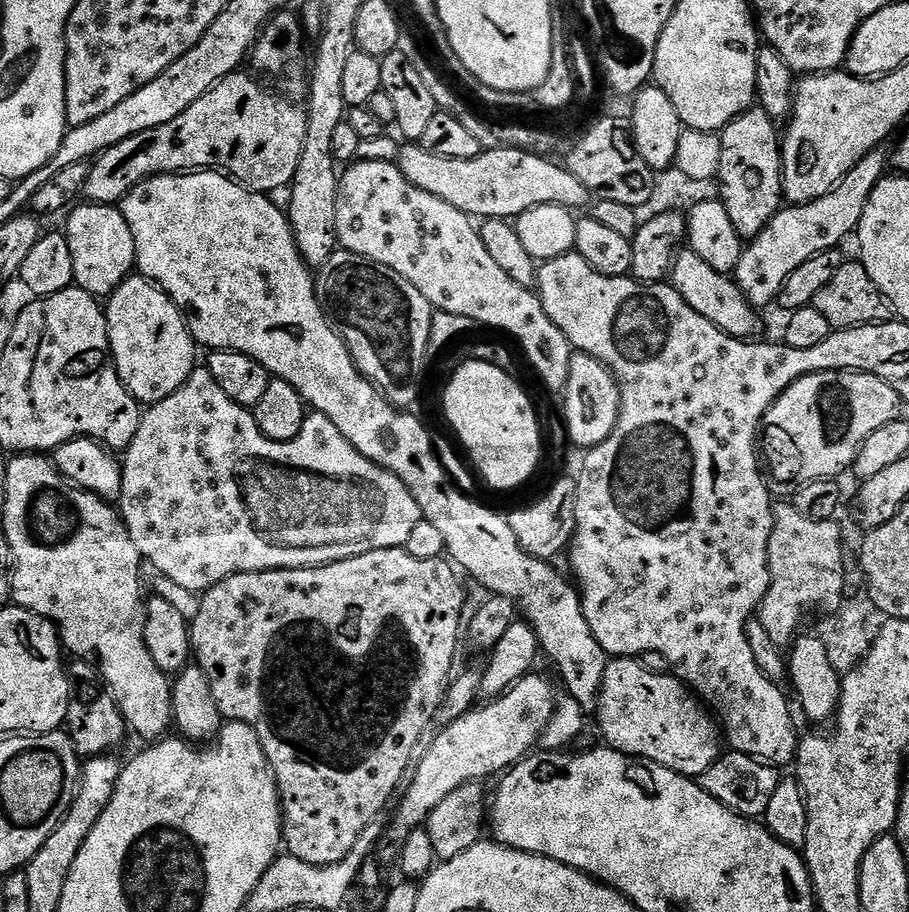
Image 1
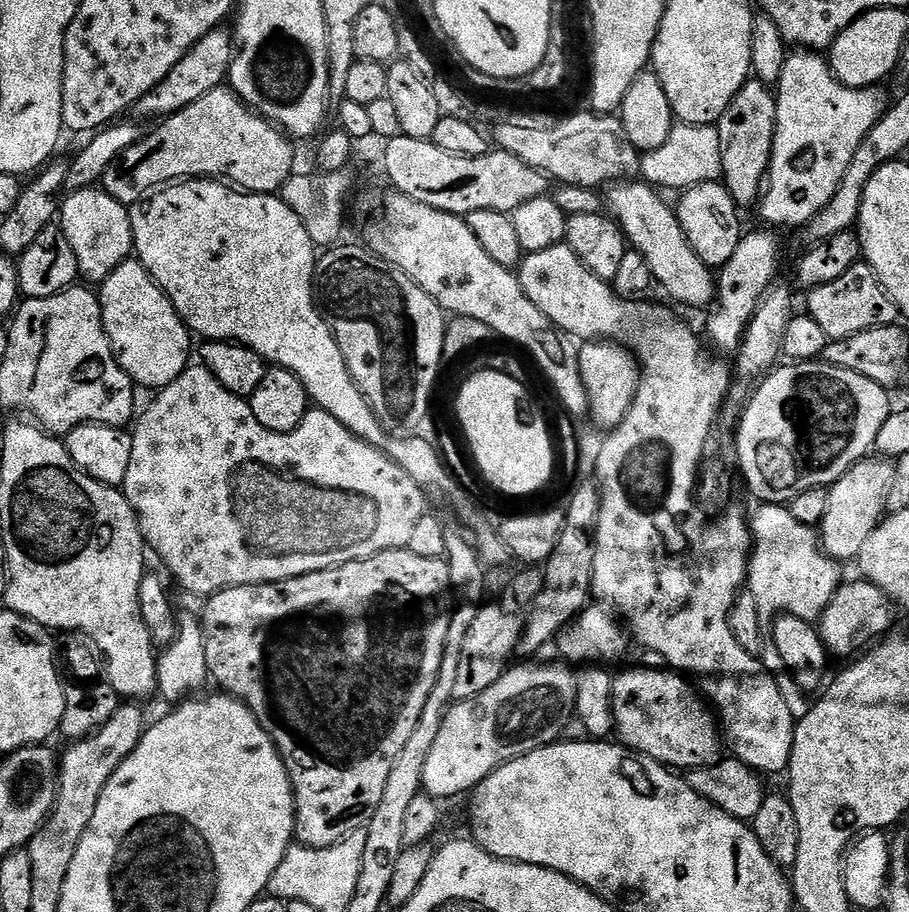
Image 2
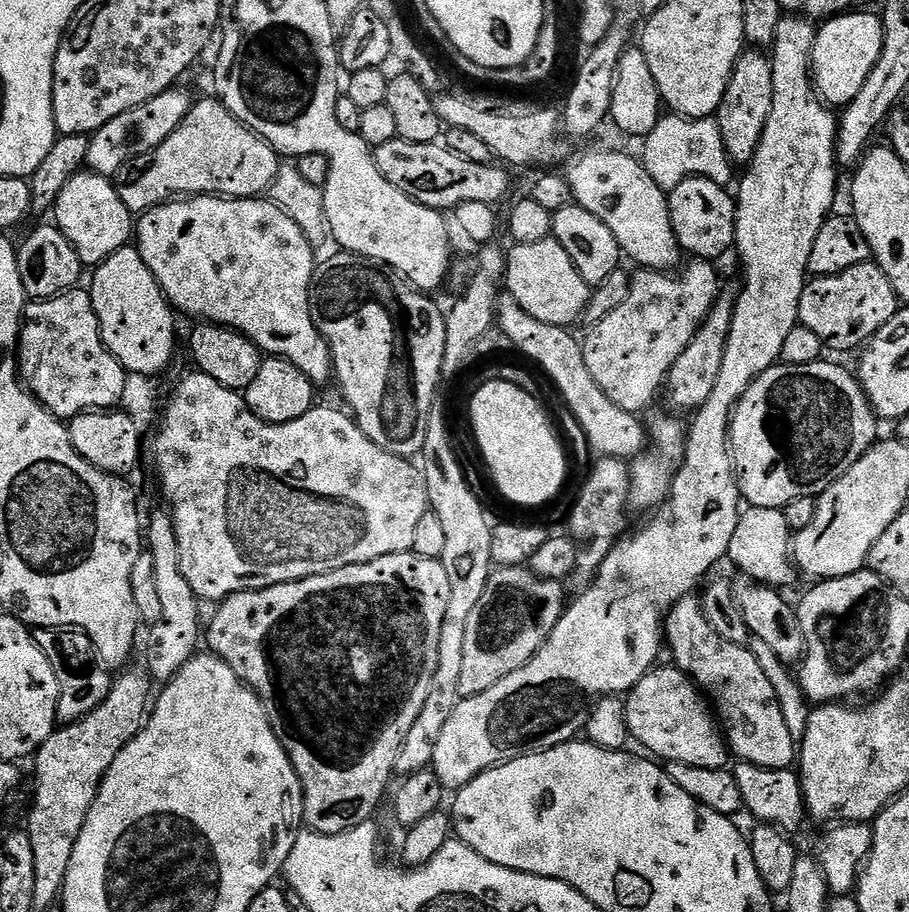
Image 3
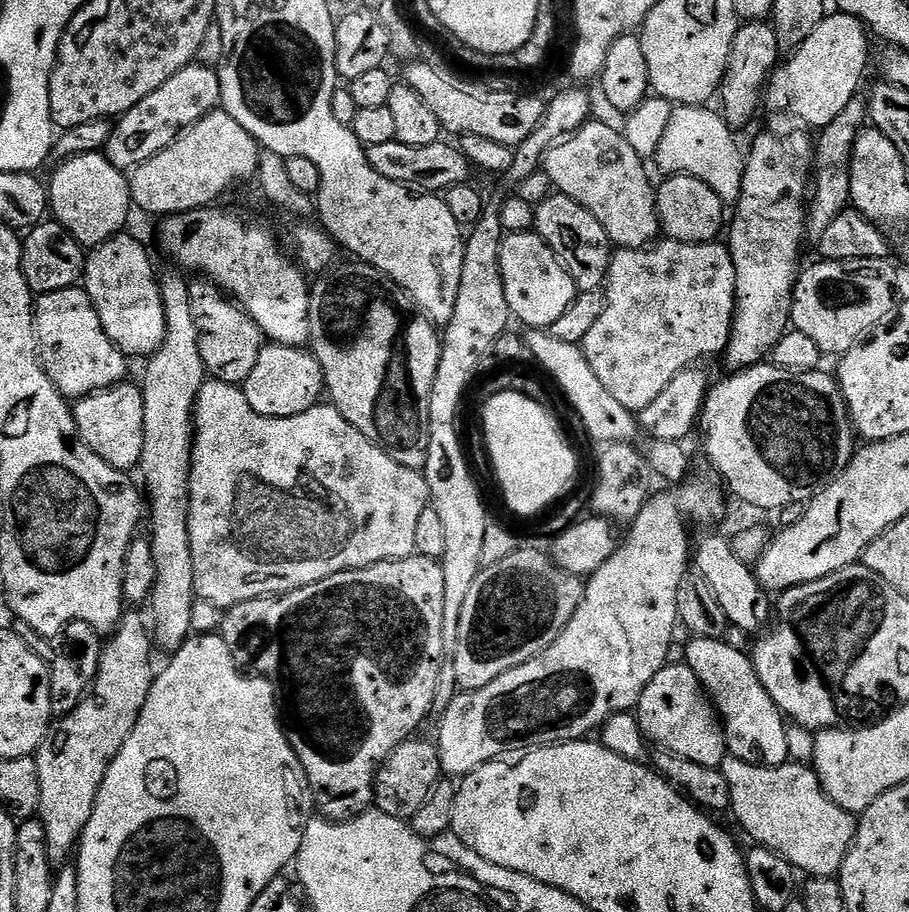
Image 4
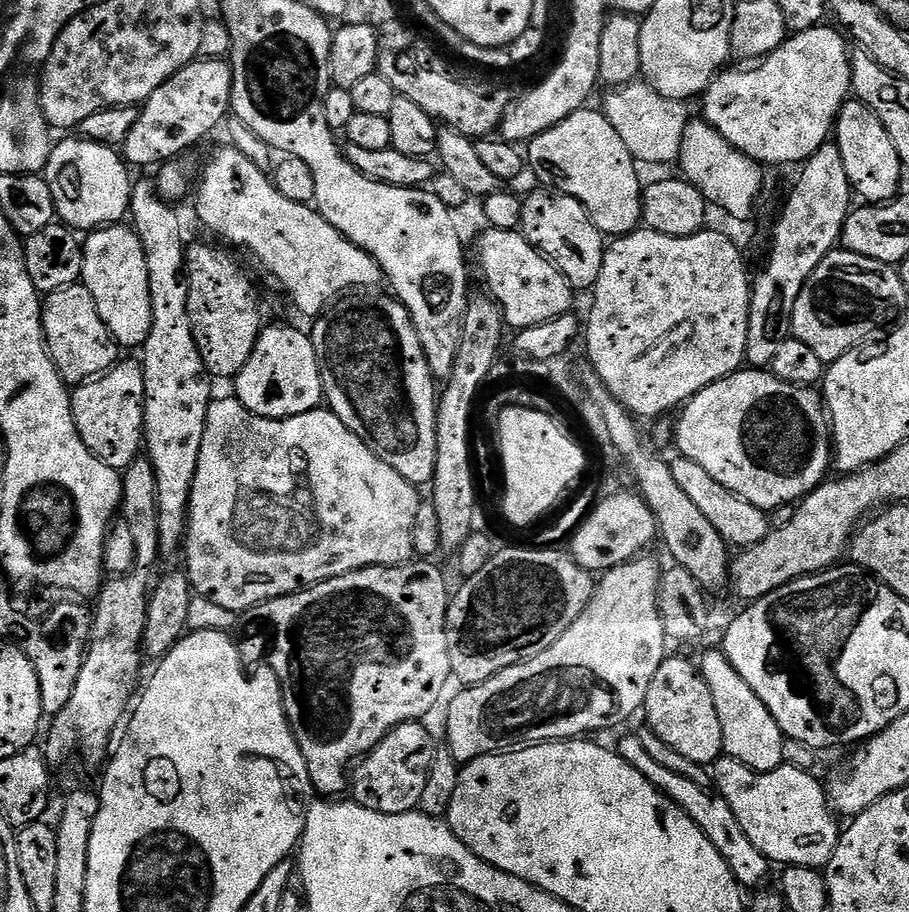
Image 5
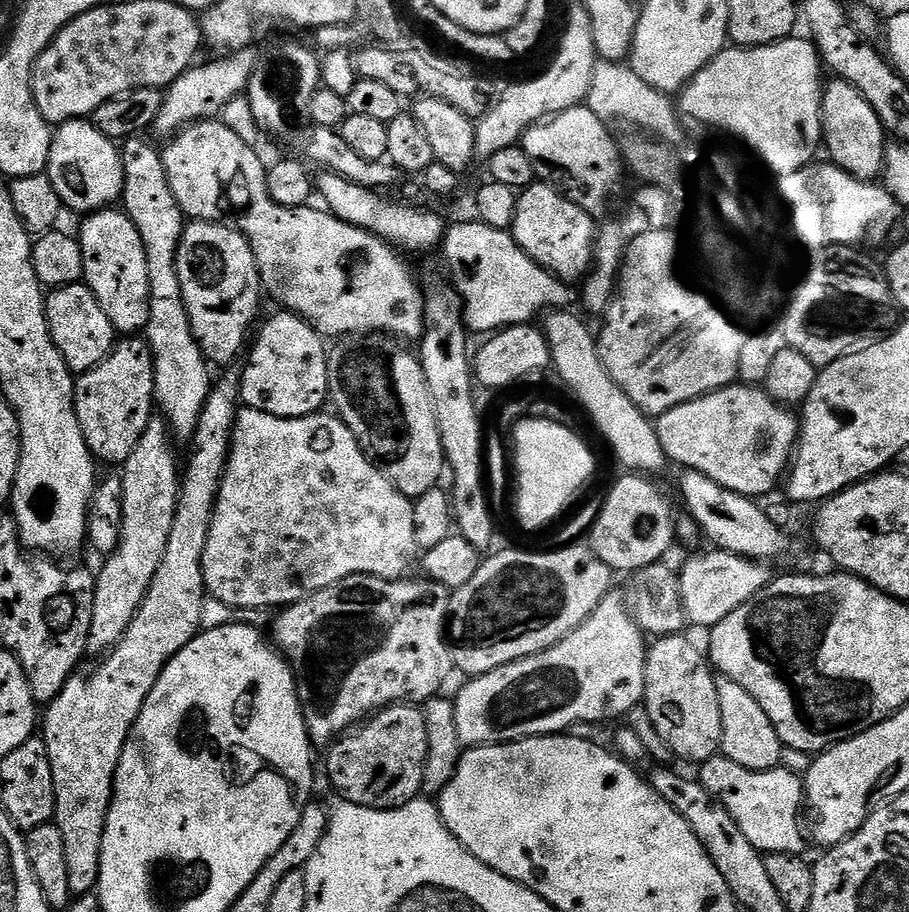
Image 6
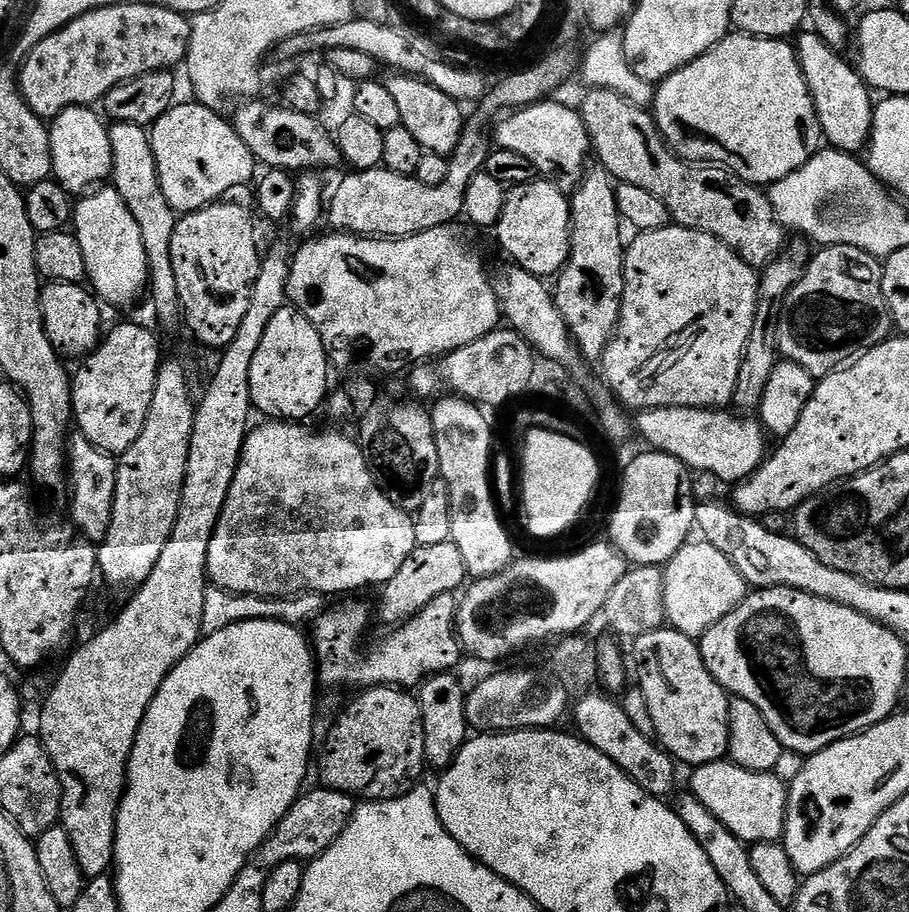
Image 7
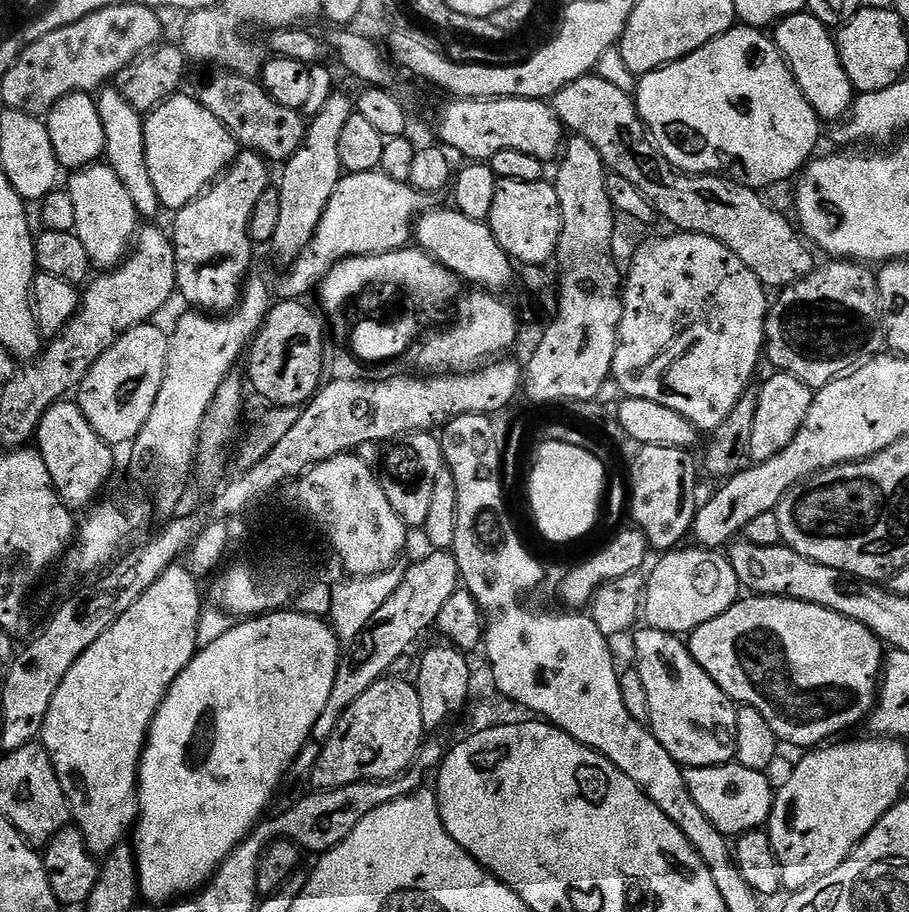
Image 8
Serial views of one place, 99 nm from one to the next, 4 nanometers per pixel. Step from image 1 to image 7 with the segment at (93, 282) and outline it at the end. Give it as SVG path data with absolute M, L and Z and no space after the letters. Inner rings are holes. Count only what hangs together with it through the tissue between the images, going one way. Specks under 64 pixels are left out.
M88 106L67 108L51 121L48 141L52 155L52 176L70 194L87 193L111 177L112 151L108 130L109 125L102 119L101 113Z

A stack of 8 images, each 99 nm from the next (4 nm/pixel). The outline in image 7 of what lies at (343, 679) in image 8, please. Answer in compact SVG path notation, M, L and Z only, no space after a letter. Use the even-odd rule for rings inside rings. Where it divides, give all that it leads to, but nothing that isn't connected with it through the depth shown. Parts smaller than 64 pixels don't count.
M449 542L438 546L417 547L416 551L410 554L410 558L402 562L402 570L398 570L398 574L394 574L394 578L390 578L390 582L383 585L380 616L386 623L392 624L388 626L399 626L405 620L412 619L430 602L434 602L434 598L447 592L455 593L456 588L463 589L465 584L466 573L462 554L456 544Z

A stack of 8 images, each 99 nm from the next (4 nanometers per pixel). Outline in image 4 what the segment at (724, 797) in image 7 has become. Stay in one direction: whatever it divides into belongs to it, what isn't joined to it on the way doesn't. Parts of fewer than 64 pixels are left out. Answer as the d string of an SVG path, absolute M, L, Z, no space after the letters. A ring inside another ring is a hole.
M728 758L722 771L726 782L730 782L731 815L736 815L753 845L782 854L805 877L839 877L842 862L856 837L858 820L825 794L815 768L795 762L763 768Z

